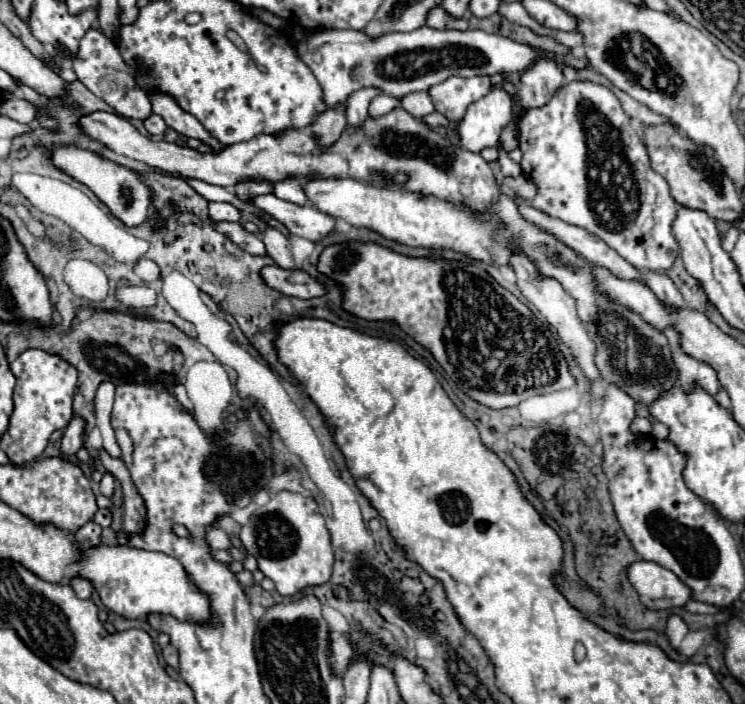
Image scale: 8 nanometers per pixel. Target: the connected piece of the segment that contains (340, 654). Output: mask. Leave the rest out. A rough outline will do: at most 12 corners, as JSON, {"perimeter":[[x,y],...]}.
{"perimeter":[[330,634],[334,672],[354,658],[350,634]]}

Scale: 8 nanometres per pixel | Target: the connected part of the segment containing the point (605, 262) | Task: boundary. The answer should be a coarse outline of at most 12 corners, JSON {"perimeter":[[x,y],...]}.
{"perimeter":[[526,204],[526,220],[554,234],[592,264],[610,268],[614,276],[642,280],[618,252],[584,228],[564,224]]}

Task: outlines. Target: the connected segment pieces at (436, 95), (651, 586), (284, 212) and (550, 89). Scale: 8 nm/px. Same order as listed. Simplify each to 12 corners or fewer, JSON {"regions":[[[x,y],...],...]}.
{"regions":[[[450,78],[428,90],[436,110],[460,120],[490,78]],[[656,562],[628,578],[646,608],[684,608],[690,588]],[[274,194],[254,206],[284,224],[294,236],[320,242],[336,232],[324,212],[296,206]],[[538,60],[520,78],[518,102],[542,108],[562,84],[556,62]]]}

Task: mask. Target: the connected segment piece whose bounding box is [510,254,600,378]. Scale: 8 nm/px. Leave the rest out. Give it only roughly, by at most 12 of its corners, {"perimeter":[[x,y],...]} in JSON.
{"perimeter":[[512,254],[518,288],[558,330],[586,378],[600,378],[594,342],[574,300],[552,278],[540,278]]}

